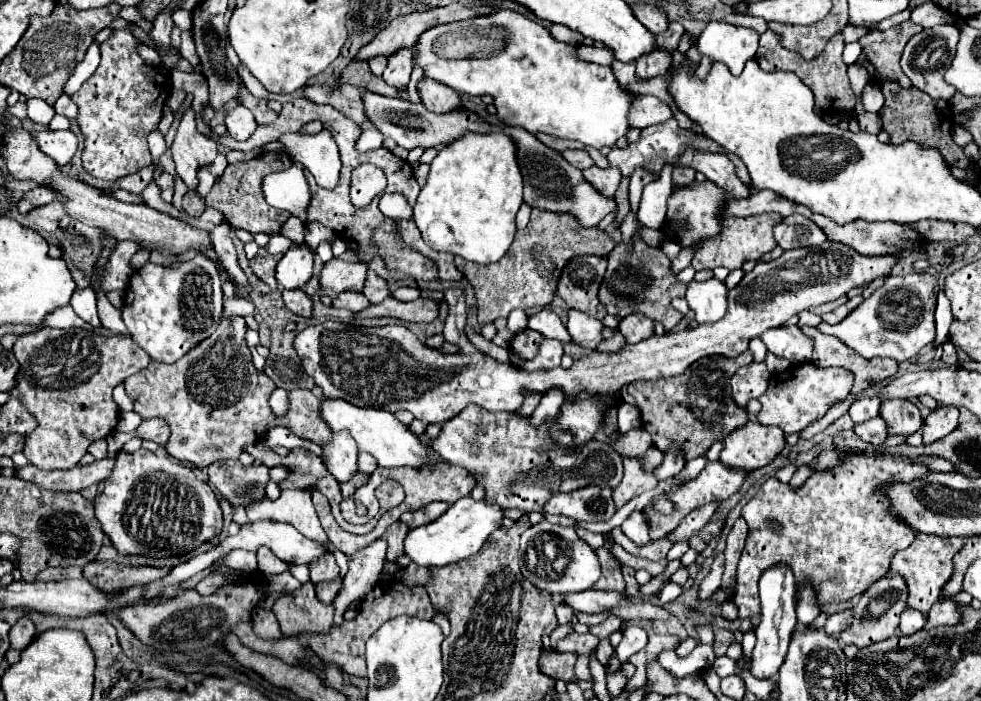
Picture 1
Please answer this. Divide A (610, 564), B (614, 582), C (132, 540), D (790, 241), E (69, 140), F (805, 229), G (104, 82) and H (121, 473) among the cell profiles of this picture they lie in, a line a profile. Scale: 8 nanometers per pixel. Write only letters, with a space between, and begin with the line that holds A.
A B
C H
D F
E
G

